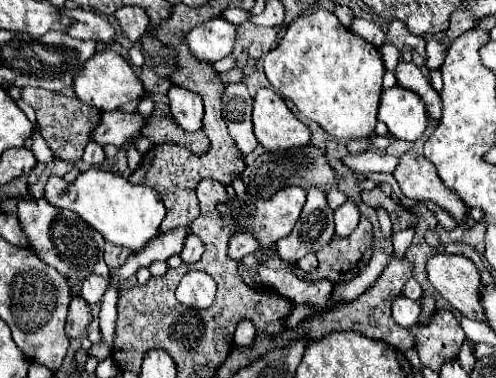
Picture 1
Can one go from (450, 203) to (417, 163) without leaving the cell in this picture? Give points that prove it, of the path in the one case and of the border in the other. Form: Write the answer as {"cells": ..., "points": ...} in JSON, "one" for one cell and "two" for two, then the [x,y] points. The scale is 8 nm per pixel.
{"cells":"one","points":[[428,185]]}

